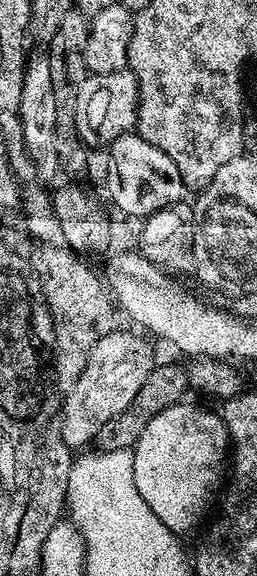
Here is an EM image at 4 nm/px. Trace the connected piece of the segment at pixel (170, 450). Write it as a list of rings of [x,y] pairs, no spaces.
[[[190,401],[172,405],[148,421],[148,429],[140,433],[132,448],[134,484],[148,509],[160,517],[168,530],[183,533],[197,525],[222,479],[222,466],[228,463],[229,443],[230,434],[226,432],[221,414],[206,407],[193,407]]]

